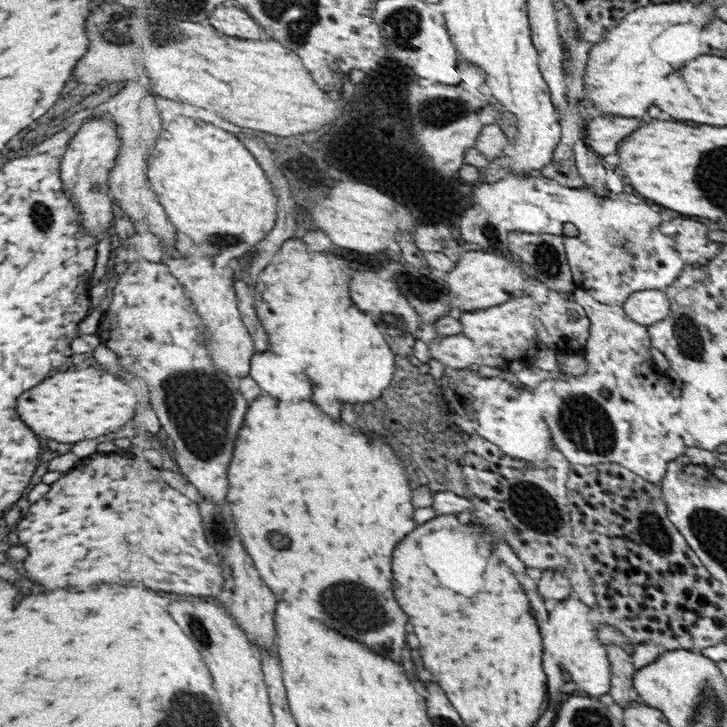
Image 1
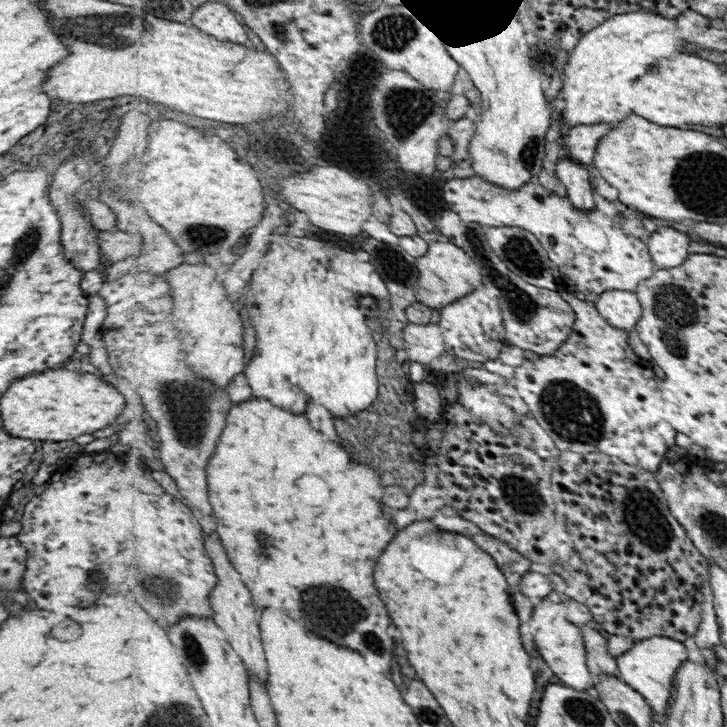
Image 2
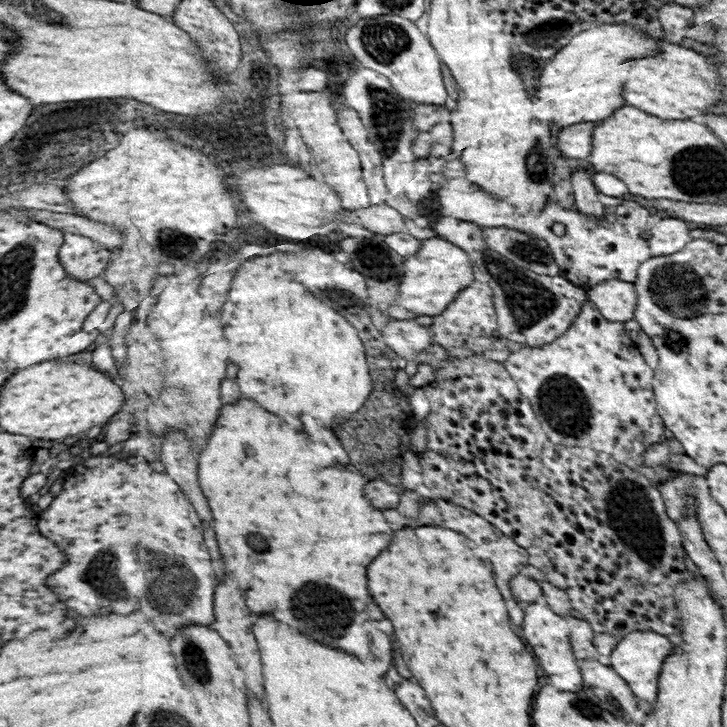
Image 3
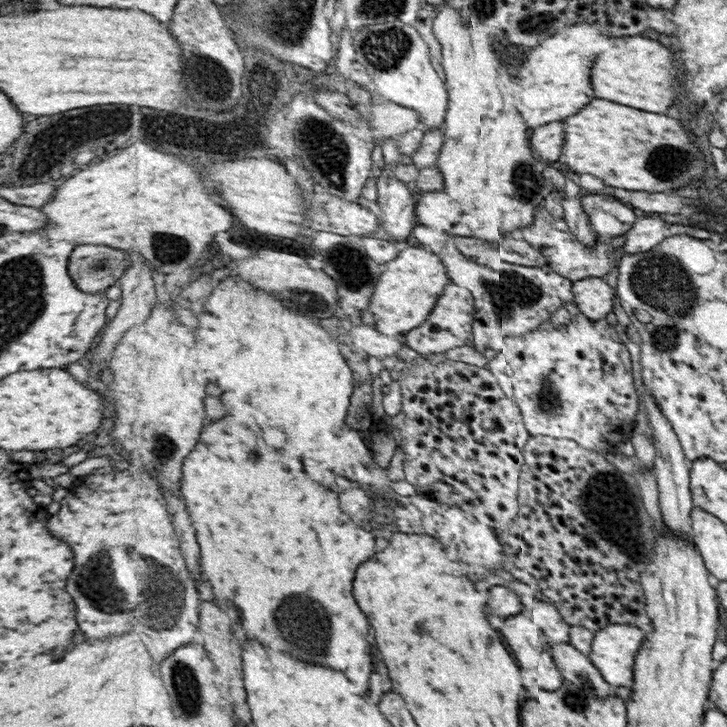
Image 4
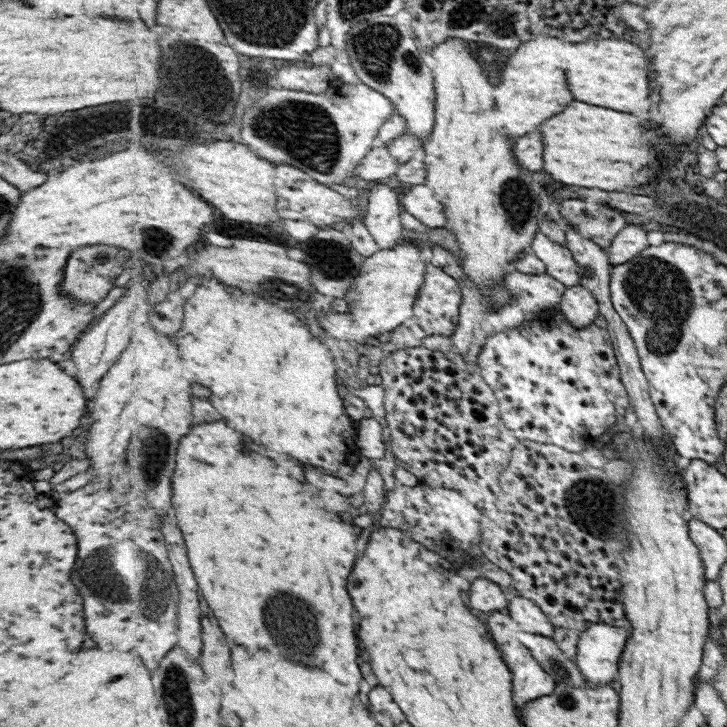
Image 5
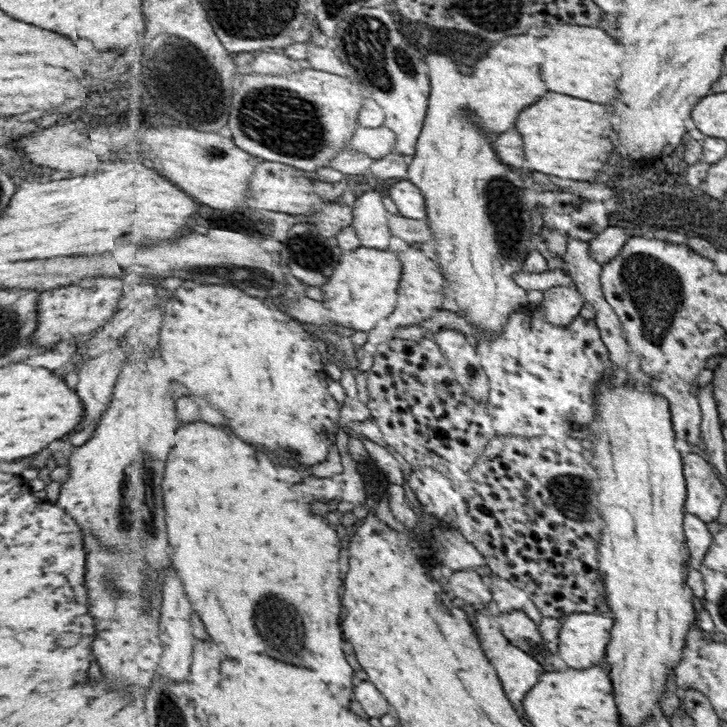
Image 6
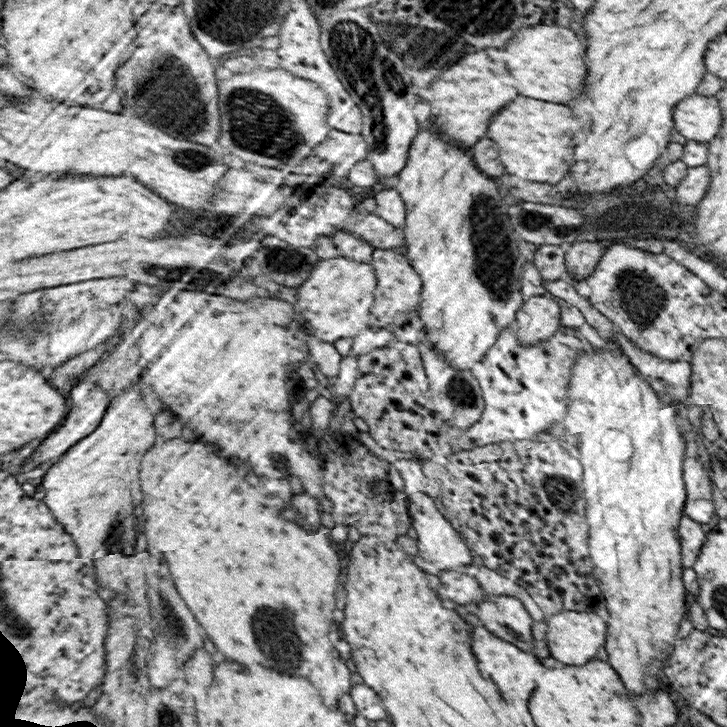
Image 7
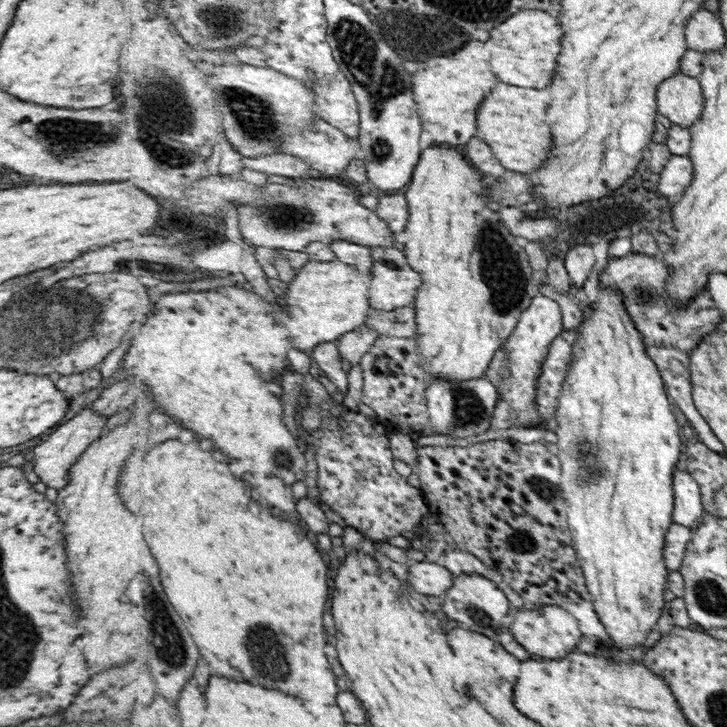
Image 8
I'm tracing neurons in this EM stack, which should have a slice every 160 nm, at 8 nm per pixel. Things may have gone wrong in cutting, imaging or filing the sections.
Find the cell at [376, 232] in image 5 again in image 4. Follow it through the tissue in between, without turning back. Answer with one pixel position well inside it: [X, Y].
[399, 207]

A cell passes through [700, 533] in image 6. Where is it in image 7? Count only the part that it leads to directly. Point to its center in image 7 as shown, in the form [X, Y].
[694, 535]

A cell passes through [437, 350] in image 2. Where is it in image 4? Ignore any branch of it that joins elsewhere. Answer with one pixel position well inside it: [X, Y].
[368, 338]

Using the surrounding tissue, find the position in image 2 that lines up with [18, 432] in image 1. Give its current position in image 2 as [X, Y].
[9, 429]

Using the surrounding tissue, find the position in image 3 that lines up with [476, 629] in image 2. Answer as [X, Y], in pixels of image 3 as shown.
[482, 629]

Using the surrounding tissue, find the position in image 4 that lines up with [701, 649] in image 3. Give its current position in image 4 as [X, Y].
[694, 646]

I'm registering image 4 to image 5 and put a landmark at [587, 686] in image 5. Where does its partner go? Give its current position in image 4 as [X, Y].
[586, 680]

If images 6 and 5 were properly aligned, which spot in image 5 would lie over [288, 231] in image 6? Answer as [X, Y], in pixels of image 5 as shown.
[289, 237]

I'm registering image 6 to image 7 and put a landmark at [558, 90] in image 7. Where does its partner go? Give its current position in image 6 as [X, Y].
[564, 82]

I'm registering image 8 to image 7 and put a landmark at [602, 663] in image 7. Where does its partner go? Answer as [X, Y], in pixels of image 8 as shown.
[595, 668]

